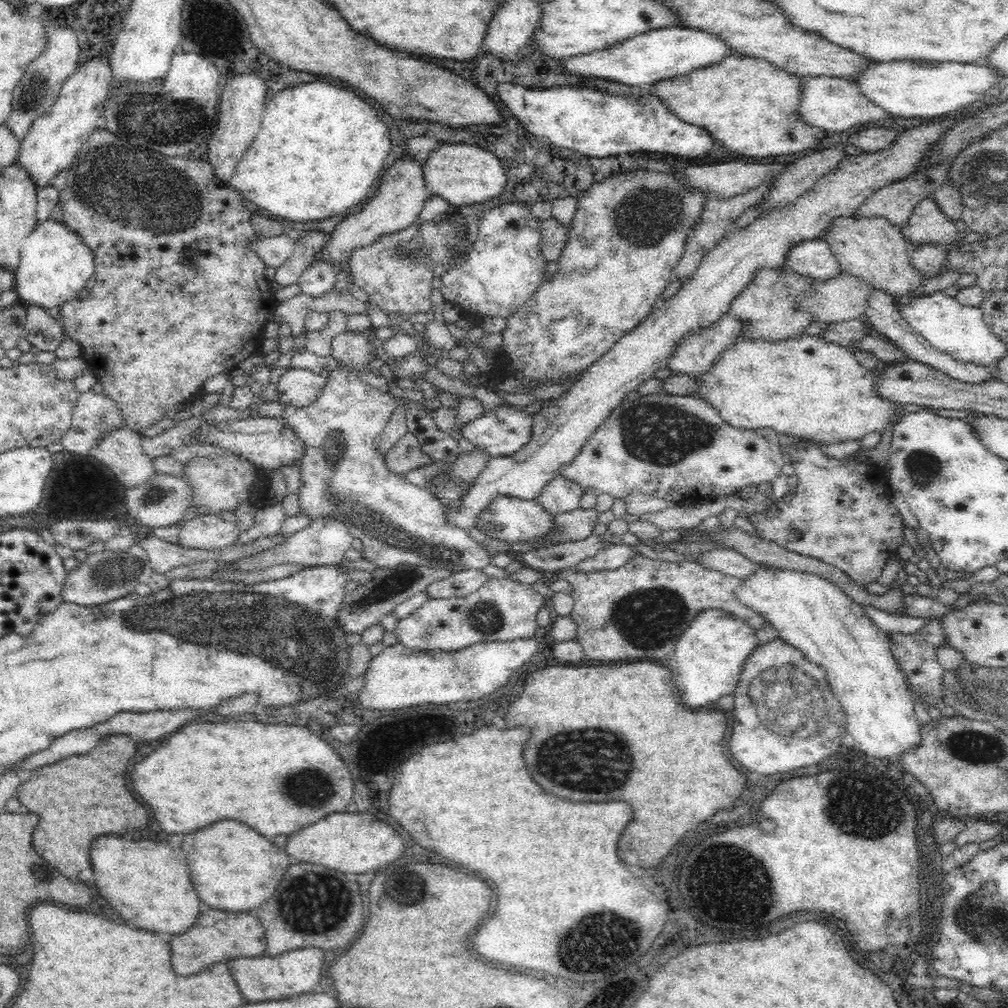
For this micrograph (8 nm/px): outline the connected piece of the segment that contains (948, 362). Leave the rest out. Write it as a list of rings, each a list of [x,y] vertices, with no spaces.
[[[873,289],[868,297],[868,314],[866,314],[866,316],[868,316],[870,324],[872,324],[878,332],[881,332],[882,336],[890,338],[896,346],[905,350],[905,352],[909,354],[909,358],[927,364],[956,380],[961,380],[962,382],[980,384],[980,382],[984,382],[984,380],[993,380],[992,369],[990,367],[956,361],[956,359],[948,356],[948,354],[941,353],[934,349],[921,334],[914,331],[914,329],[904,321],[904,318],[899,314],[899,310],[897,310],[896,304],[897,300],[894,297],[890,297],[890,295],[884,293],[884,291]]]

